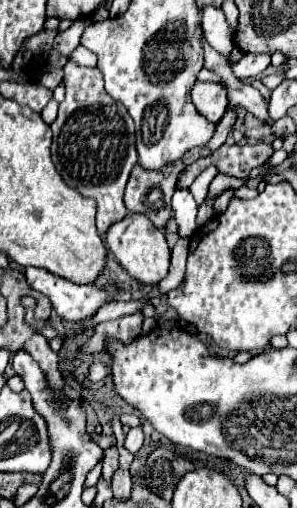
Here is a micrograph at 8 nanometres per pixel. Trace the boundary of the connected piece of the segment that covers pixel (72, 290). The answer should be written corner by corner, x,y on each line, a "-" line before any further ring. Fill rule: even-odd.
26,267
24,275
28,285
34,291
44,293
52,301
54,311
72,323
80,323
92,317
114,295
114,287
98,289
96,285
76,285
38,267

